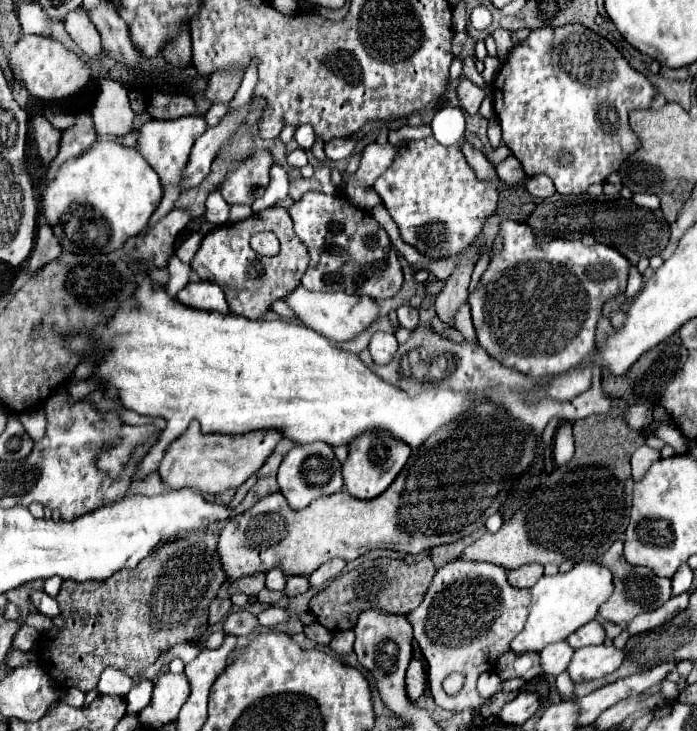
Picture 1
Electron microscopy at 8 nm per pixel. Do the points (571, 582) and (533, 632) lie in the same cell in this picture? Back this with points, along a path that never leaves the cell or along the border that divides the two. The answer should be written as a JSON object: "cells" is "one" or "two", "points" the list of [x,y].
{"cells":"one","points":[[559,607]]}

